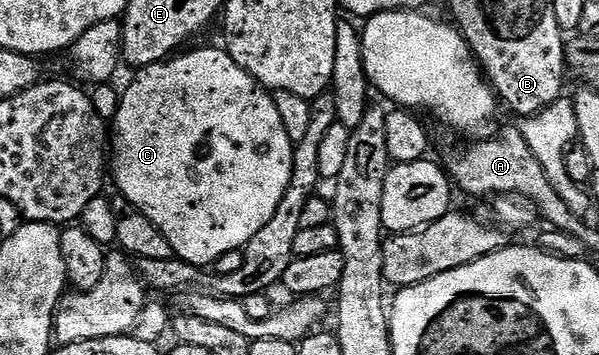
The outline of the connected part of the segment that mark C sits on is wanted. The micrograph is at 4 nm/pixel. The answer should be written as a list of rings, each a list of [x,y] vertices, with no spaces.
[[[201,47],[198,51],[186,50],[176,57],[166,59],[164,63],[152,63],[149,67],[140,68],[134,74],[137,76],[130,81],[129,88],[121,91],[121,104],[117,116],[111,121],[112,182],[113,179],[117,182],[117,187],[125,194],[126,201],[133,206],[130,208],[147,216],[163,233],[163,237],[167,237],[176,258],[202,269],[208,268],[210,266],[208,263],[216,264],[240,252],[253,240],[255,233],[259,233],[259,229],[263,229],[263,225],[267,225],[267,221],[275,217],[275,209],[279,209],[279,201],[283,201],[283,193],[287,193],[287,185],[291,181],[295,146],[287,137],[287,129],[283,129],[283,121],[279,117],[279,109],[275,109],[272,94],[256,79],[252,79],[230,57],[228,51],[217,47]]]

